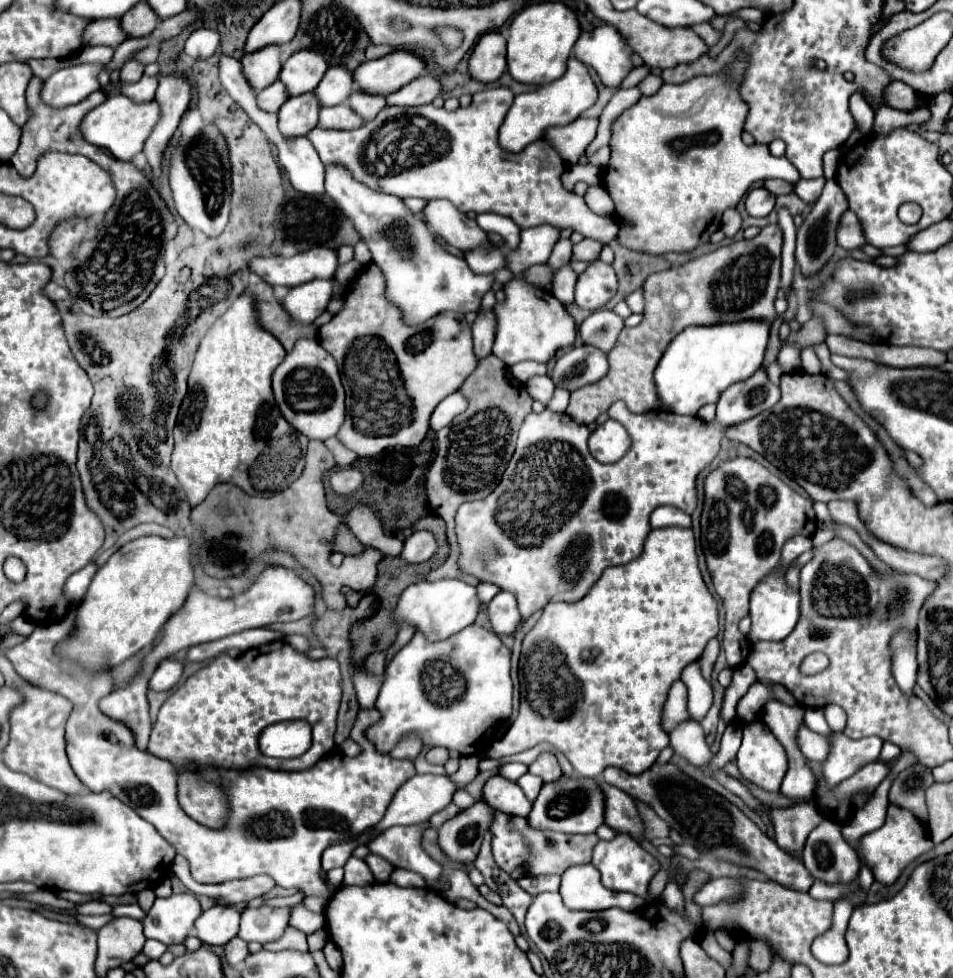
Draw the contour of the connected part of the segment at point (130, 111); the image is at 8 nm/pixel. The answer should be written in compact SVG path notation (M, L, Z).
M123 94L109 96L103 104L95 106L85 114L85 120L81 124L81 134L89 144L95 144L99 148L109 150L117 160L131 160L135 152L141 152L143 142L147 140L149 132L153 130L155 122L159 120L159 104L147 102L147 104L135 104Z

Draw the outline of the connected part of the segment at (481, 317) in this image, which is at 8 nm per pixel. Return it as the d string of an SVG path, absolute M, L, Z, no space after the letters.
M491 310L477 314L477 320L473 322L473 350L477 354L477 360L483 360L491 354L495 338L495 316Z

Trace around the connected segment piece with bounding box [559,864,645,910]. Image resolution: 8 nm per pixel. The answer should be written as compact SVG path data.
M593 864L571 866L569 870L565 870L561 876L559 894L565 906L573 910L639 910L645 904L645 900L635 894L607 890L601 884L599 872Z

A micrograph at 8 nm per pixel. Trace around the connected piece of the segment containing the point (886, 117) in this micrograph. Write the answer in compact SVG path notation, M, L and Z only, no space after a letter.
M871 106L875 112L875 122L871 128L871 134L887 134L895 128L907 128L907 126L917 126L931 119L931 112L927 108L917 108L913 112L899 112L889 106Z

